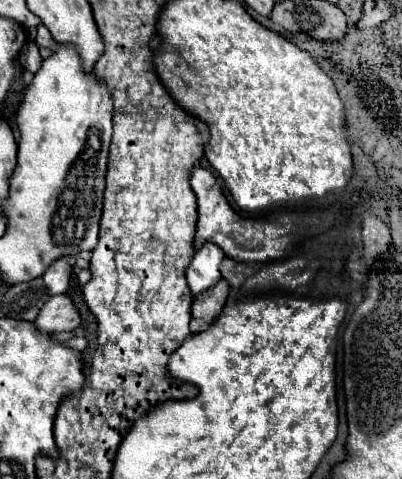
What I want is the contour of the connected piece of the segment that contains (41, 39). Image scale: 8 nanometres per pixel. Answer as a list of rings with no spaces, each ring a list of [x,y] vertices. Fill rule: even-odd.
[[[40,24],[37,27],[35,42],[39,47],[45,47],[53,51],[57,49],[57,43],[54,41],[51,33],[49,33],[49,30],[43,24]]]

